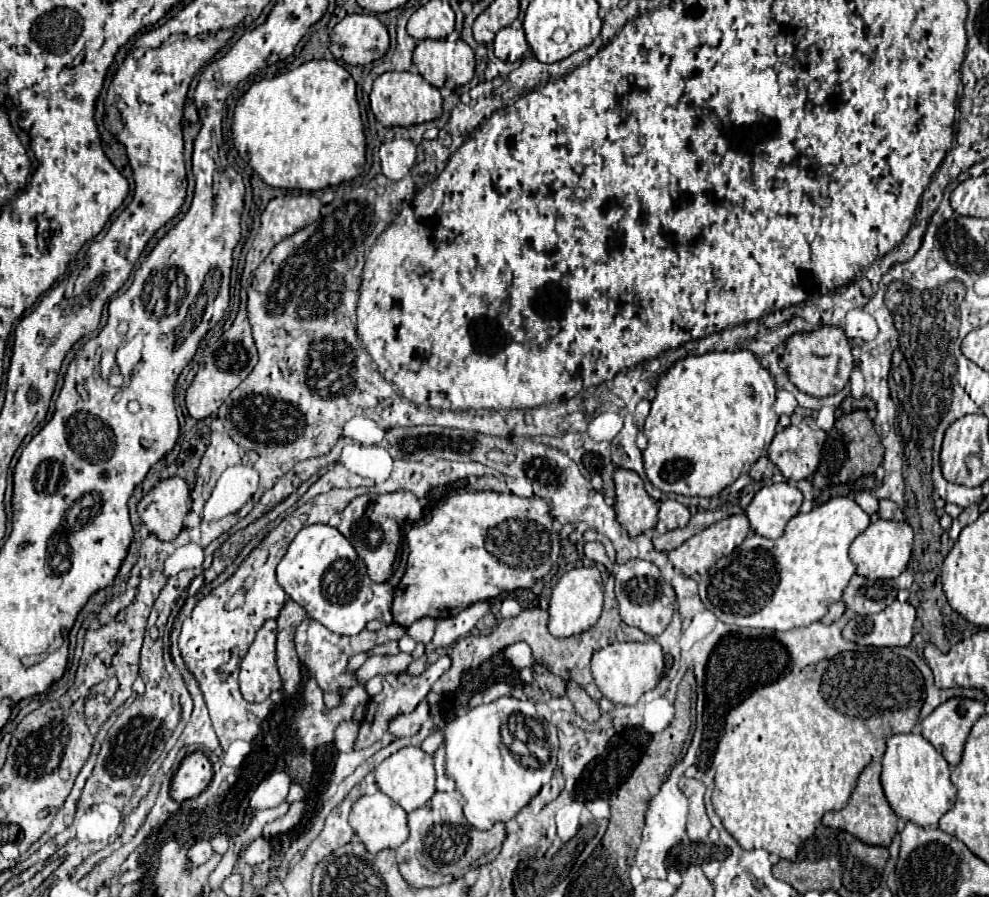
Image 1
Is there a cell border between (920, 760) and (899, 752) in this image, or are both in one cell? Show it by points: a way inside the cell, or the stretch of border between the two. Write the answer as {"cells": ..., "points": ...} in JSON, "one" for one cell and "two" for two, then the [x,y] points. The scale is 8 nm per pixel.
{"cells":"one","points":[[920,759]]}

